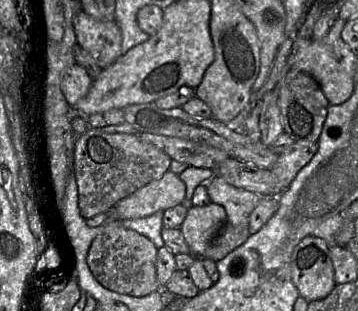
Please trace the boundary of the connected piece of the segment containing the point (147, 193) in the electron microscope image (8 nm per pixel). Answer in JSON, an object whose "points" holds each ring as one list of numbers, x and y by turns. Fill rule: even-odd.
{"points":[[166,171,160,178,152,180,145,186,139,188,129,196,118,201,108,213,108,218,118,220,144,218,156,212,164,212,183,202,186,194,186,186,178,174]]}

